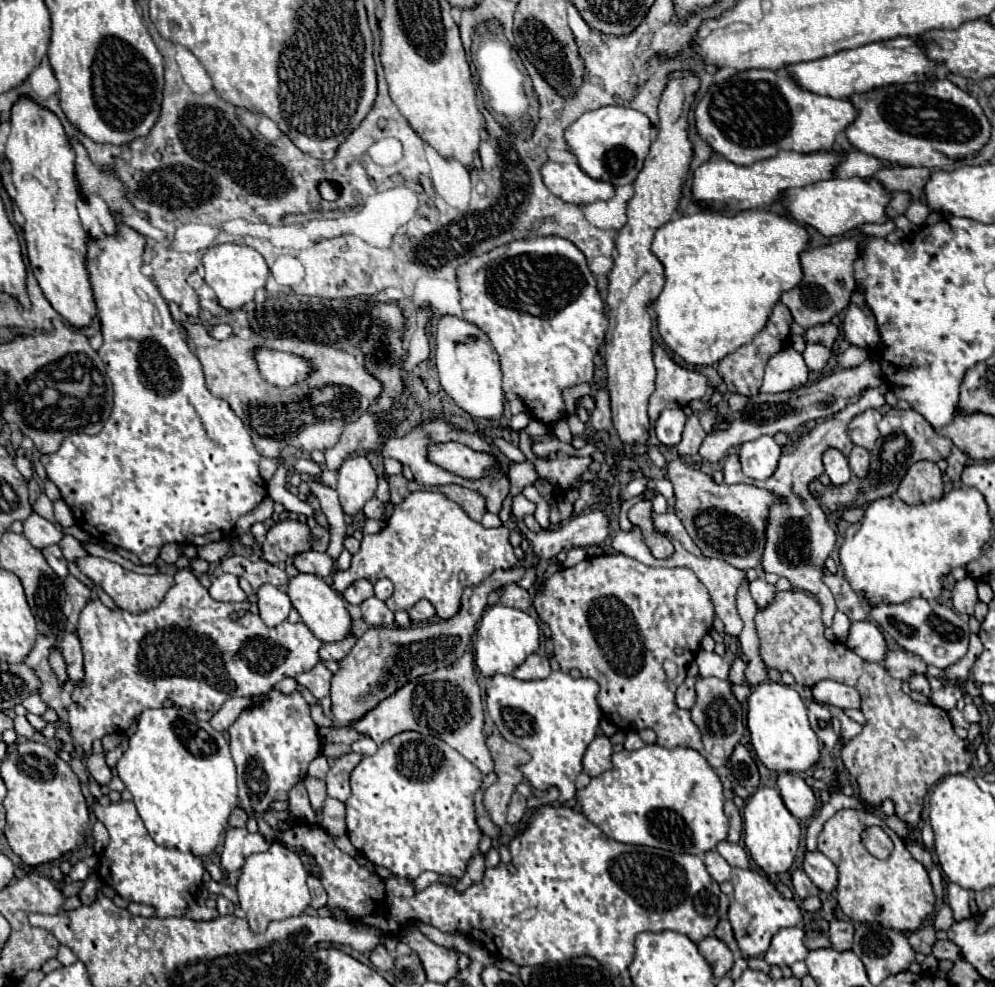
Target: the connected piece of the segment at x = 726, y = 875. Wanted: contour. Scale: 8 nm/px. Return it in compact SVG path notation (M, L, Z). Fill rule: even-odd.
M711 850L705 854L705 866L707 866L707 872L711 874L711 878L715 882L729 882L731 880L731 866L727 864L727 860L717 852L717 850Z

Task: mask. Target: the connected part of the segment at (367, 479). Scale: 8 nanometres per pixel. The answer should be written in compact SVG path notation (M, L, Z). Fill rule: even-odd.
M355 456L345 460L339 468L337 494L345 514L355 516L363 510L363 504L375 496L377 474L365 456Z

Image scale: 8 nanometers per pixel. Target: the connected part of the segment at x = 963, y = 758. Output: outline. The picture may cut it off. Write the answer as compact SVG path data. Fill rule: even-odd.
M777 592L771 606L759 608L755 624L761 642L761 660L767 668L793 674L799 686L811 688L819 680L837 680L861 692L861 712L867 724L859 736L843 744L843 764L857 778L861 800L879 806L885 798L891 798L895 802L895 814L913 828L915 836L923 800L931 784L949 774L965 774L973 760L973 754L965 750L965 740L953 732L947 712L933 704L915 702L901 690L901 680L893 678L883 664L871 664L859 658L841 642L829 642L823 636L821 604L805 592ZM911 732L917 734L915 740L909 738Z

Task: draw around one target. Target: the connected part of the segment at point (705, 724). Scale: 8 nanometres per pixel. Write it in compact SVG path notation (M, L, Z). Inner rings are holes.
M699 678L695 684L695 692L697 692L697 702L691 708L691 720L697 724L699 732L701 732L701 742L705 748L705 758L713 768L723 766L733 748L739 744L739 740L743 738L745 726L743 726L743 708L737 702L737 698L733 696L731 690L733 682L731 680L719 680L719 678Z

